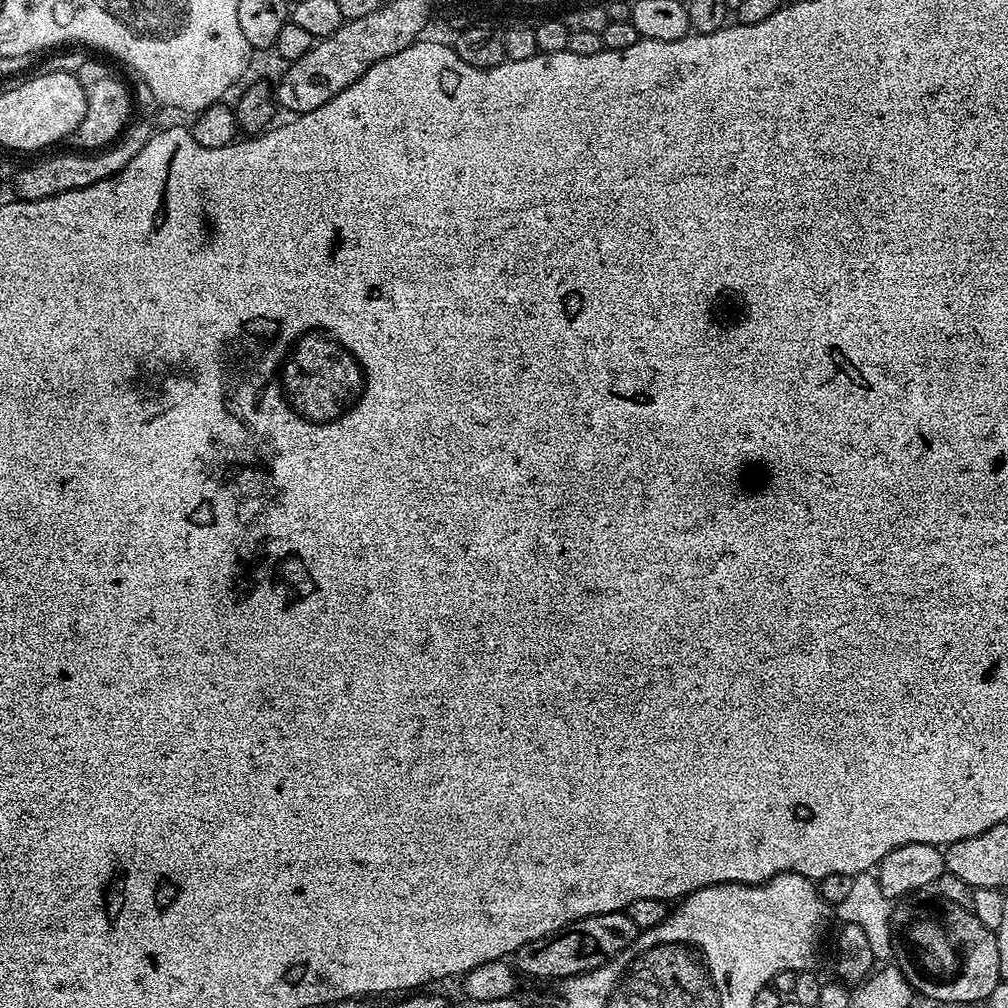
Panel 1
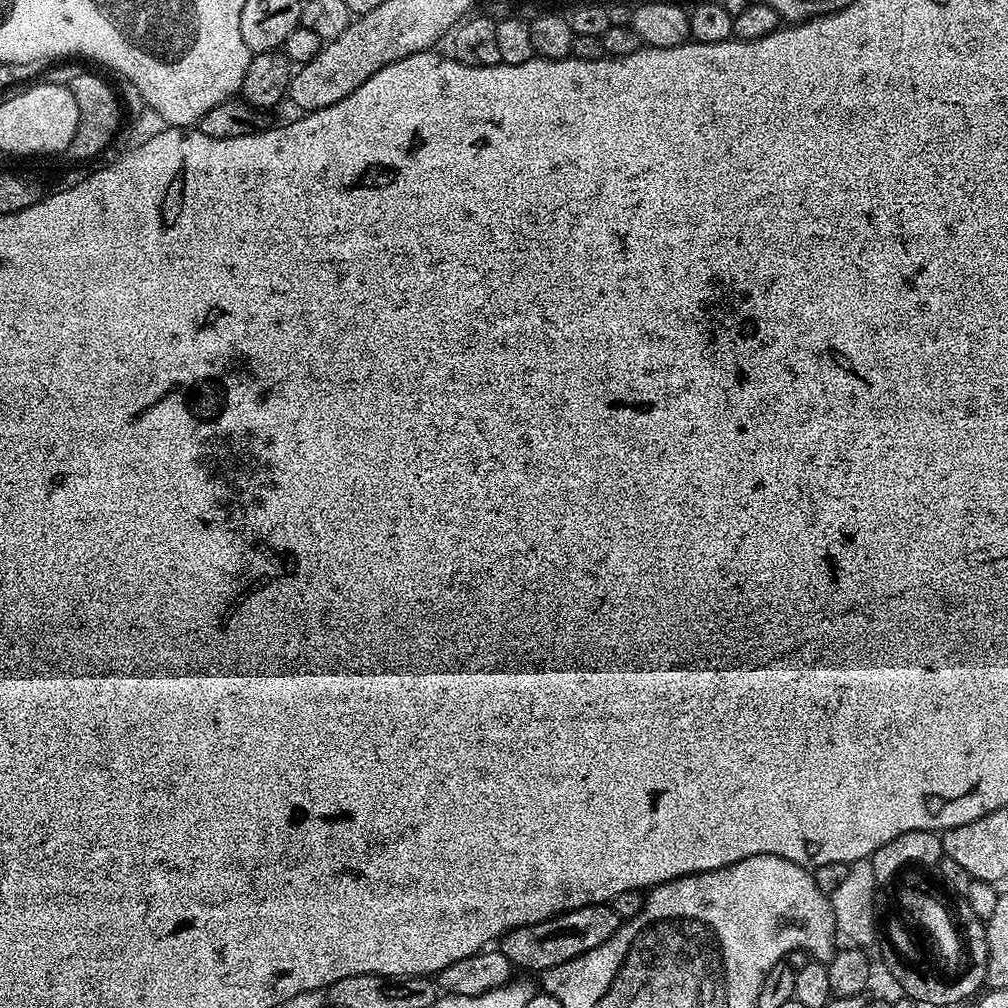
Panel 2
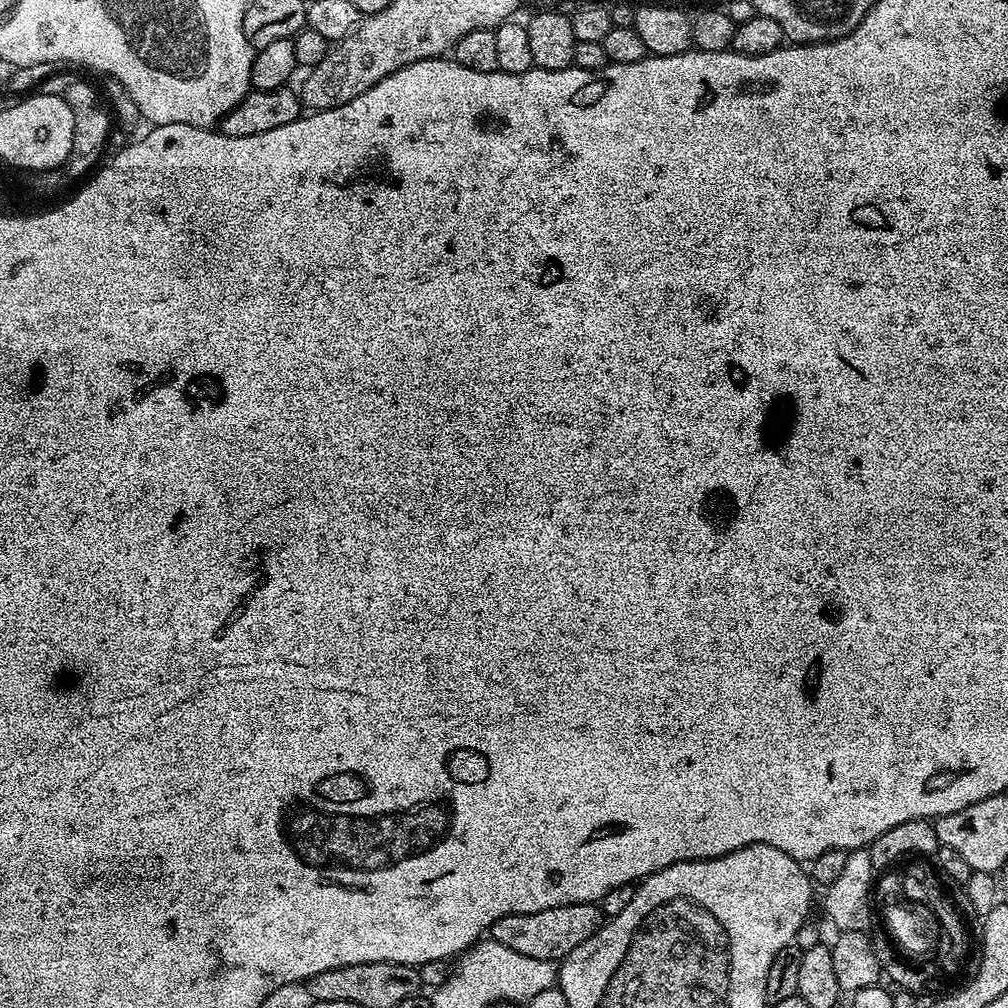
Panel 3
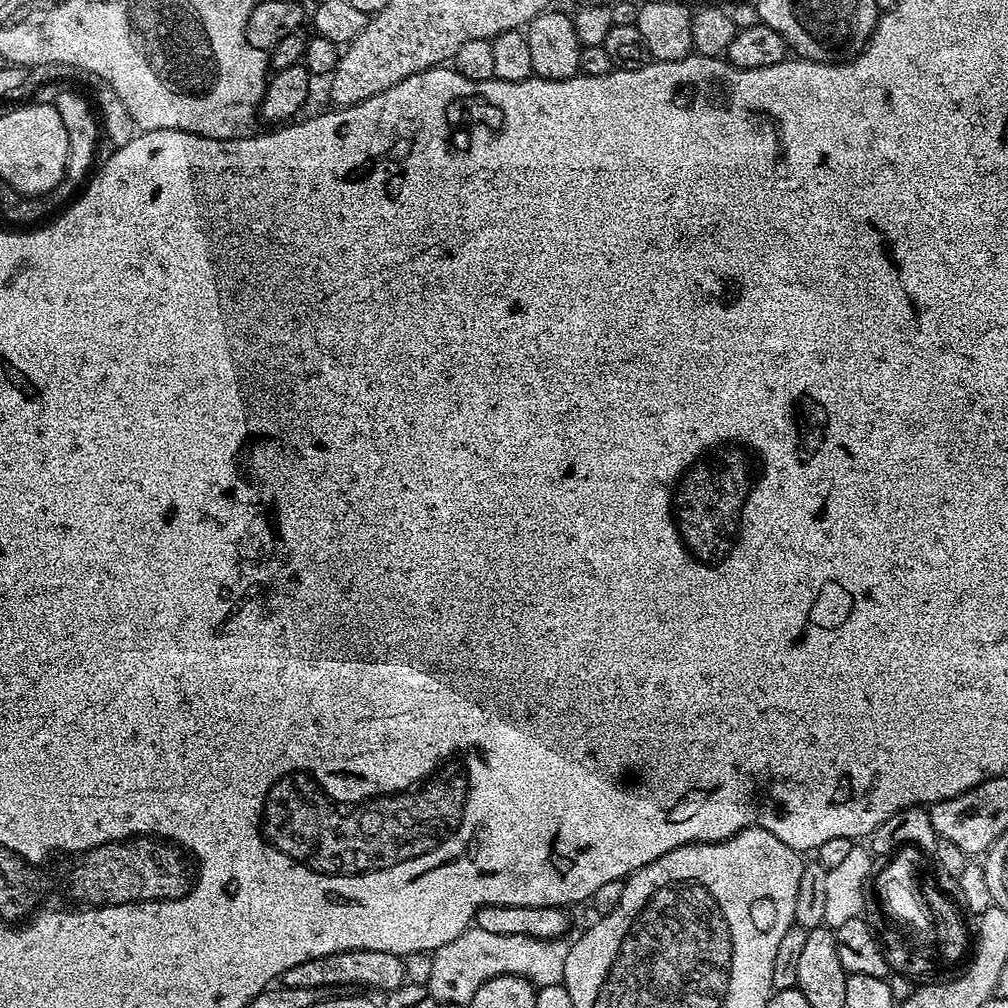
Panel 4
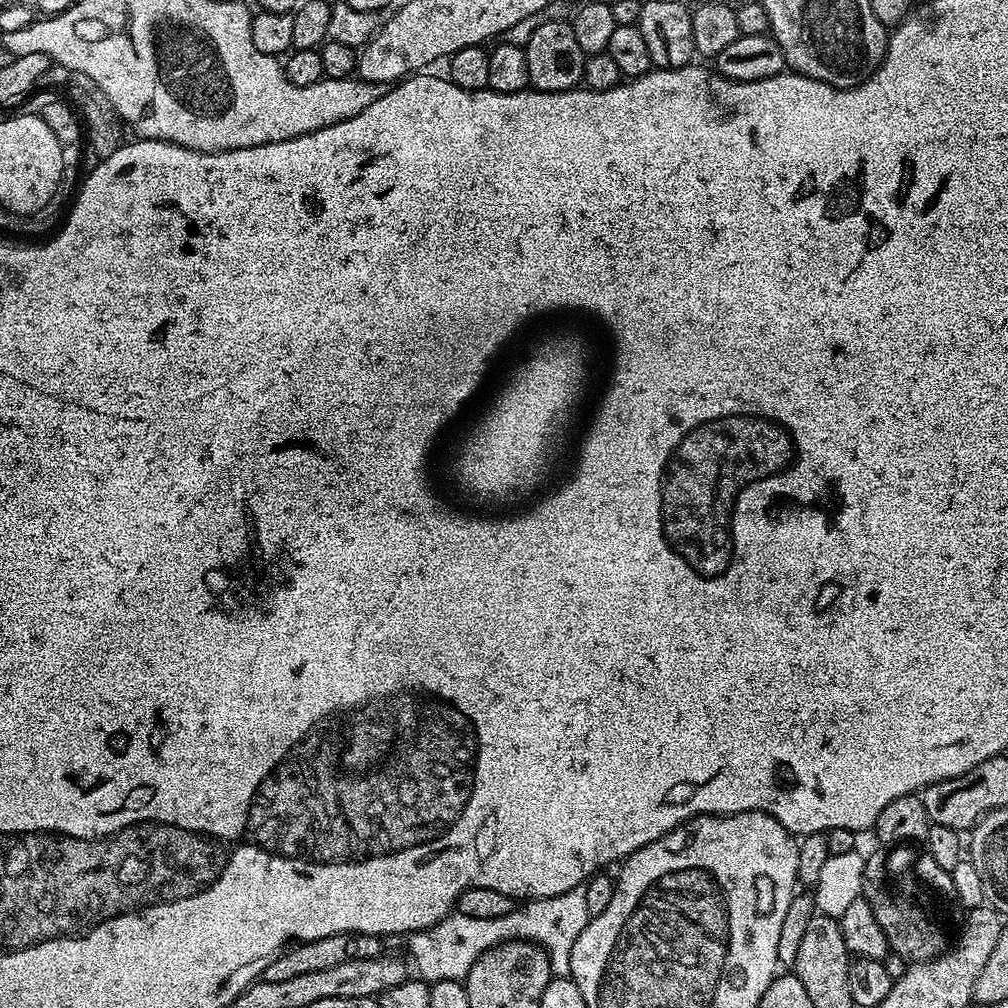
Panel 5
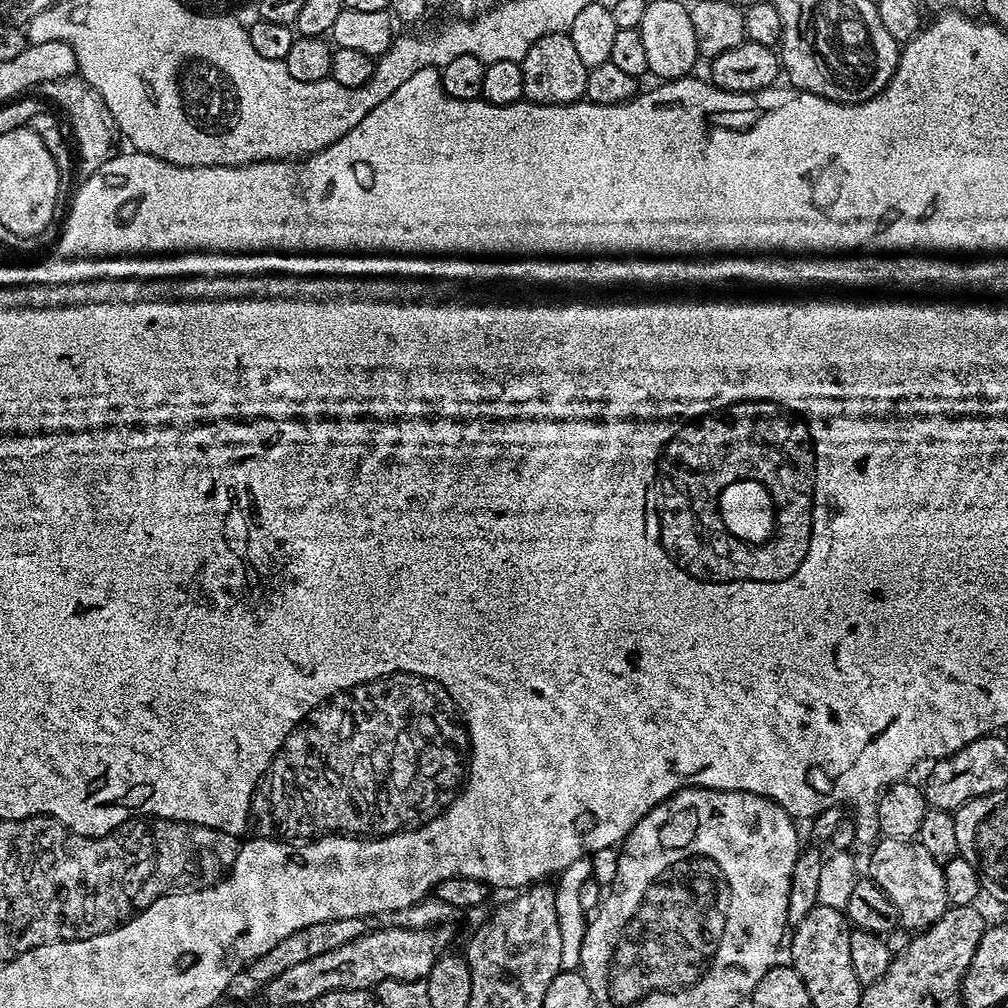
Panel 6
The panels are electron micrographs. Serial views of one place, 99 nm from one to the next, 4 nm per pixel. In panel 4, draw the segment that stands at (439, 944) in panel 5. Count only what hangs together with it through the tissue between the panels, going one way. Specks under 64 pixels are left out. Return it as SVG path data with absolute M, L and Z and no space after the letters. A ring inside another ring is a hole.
M469 926L454 942L446 942L431 953L432 969L426 987L437 1005L460 1004L467 1006L474 998L478 986L499 976L524 976L537 989L563 984L566 954L570 947L567 939L539 940L522 934L490 934L486 930Z

